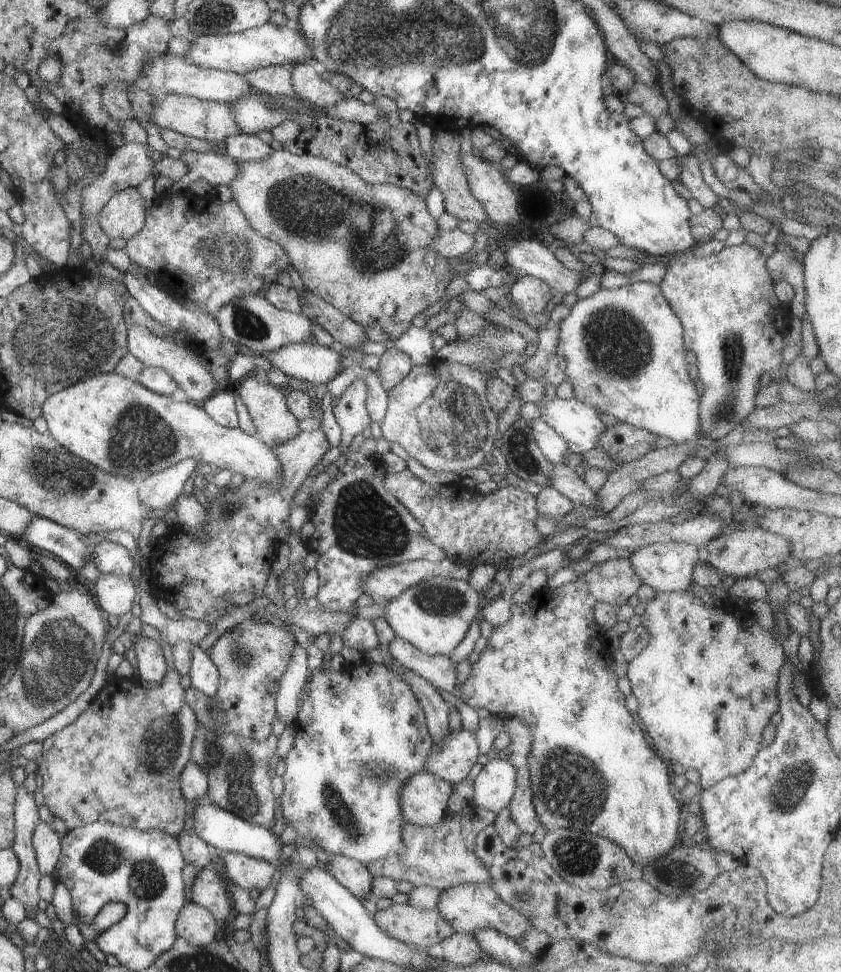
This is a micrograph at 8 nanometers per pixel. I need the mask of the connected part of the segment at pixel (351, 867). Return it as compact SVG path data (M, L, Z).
M331 854L326 868L336 878L336 882L345 888L357 900L372 898L371 878L373 876L359 862L345 858L341 854Z

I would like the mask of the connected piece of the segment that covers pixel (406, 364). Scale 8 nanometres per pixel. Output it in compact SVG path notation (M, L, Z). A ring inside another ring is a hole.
M393 347L386 349L379 356L379 364L376 369L383 390L389 391L393 386L399 384L412 366L409 358L401 350L395 350Z

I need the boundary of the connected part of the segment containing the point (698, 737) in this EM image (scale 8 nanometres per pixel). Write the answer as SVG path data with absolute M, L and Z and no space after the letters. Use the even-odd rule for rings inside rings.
M689 590L687 592L659 592L651 601L647 601L645 610L640 616L640 626L649 630L649 642L647 646L626 664L627 669L625 677L630 683L630 693L637 699L638 708L635 717L643 732L649 741L649 745L656 754L665 760L667 764L679 764L684 769L696 770L699 774L699 785L702 788L709 788L715 782L739 774L749 766L753 756L757 754L760 748L761 733L768 725L771 715L777 711L778 699L776 694L777 684L779 682L779 670L783 668L786 657L783 655L783 648L779 640L766 630L758 626L753 618L739 618L731 612L725 613L722 607L703 606Z

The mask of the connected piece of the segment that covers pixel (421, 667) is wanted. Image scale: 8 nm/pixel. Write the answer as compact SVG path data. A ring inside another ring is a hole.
M398 637L388 643L388 650L396 664L427 680L438 692L449 694L454 688L457 664L450 660L449 655L420 652L415 646Z

